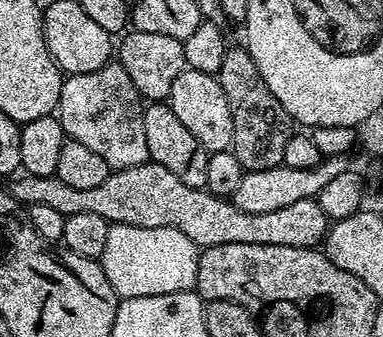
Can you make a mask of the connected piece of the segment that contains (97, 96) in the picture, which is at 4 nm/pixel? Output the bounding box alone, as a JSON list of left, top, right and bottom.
[57,60,149,171]

